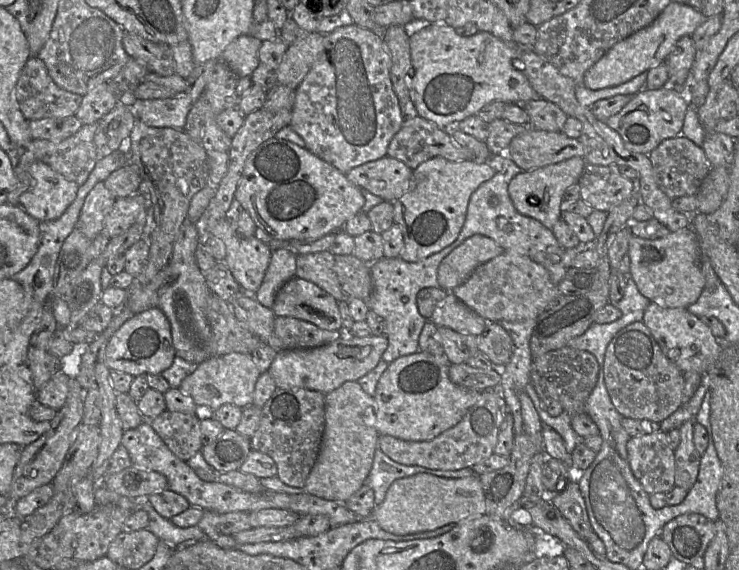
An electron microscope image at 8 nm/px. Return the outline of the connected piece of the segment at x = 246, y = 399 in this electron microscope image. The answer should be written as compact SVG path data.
M235 352L205 359L192 374L183 379L178 388L190 396L204 413L209 413L209 410L215 410L223 404L233 404L243 409L253 404L254 388L259 376L260 372L251 354Z

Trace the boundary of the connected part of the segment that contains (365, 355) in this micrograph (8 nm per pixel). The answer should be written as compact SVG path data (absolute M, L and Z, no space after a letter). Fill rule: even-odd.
M343 333L337 340L317 348L279 351L267 371L277 388L306 388L327 394L347 381L357 381L374 369L387 345L385 335L358 338Z

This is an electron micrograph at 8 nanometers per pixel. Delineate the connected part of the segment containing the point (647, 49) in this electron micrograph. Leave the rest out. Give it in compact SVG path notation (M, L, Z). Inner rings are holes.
M671 1L653 23L616 43L598 60L585 73L583 85L591 90L599 90L621 85L643 72L648 72L665 62L676 43L682 37L691 37L706 19L696 9Z

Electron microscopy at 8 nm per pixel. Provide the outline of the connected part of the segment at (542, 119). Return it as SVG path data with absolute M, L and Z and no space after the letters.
M539 98L522 104L529 115L529 128L561 132L568 115L558 106Z

